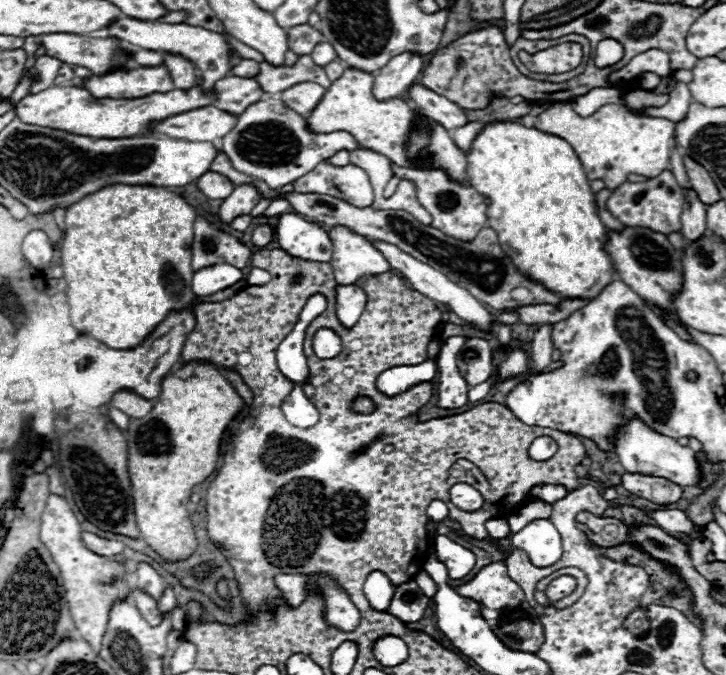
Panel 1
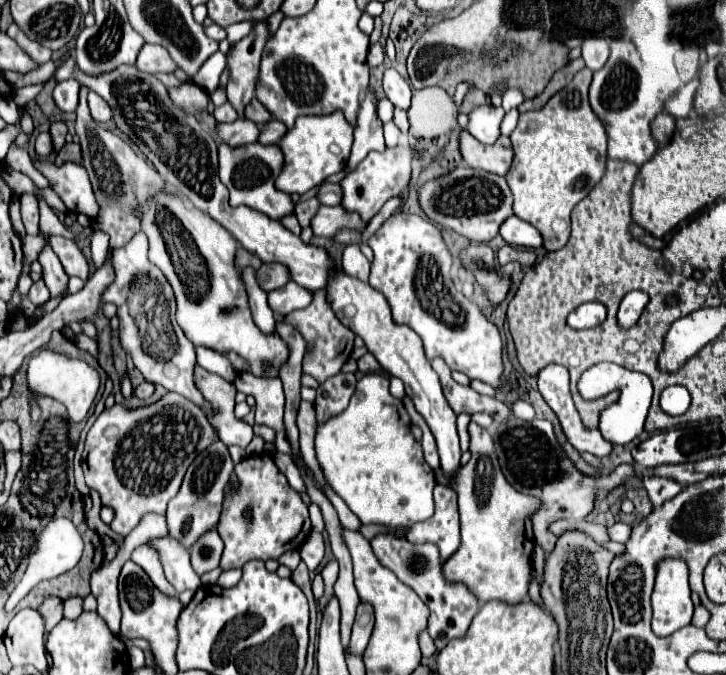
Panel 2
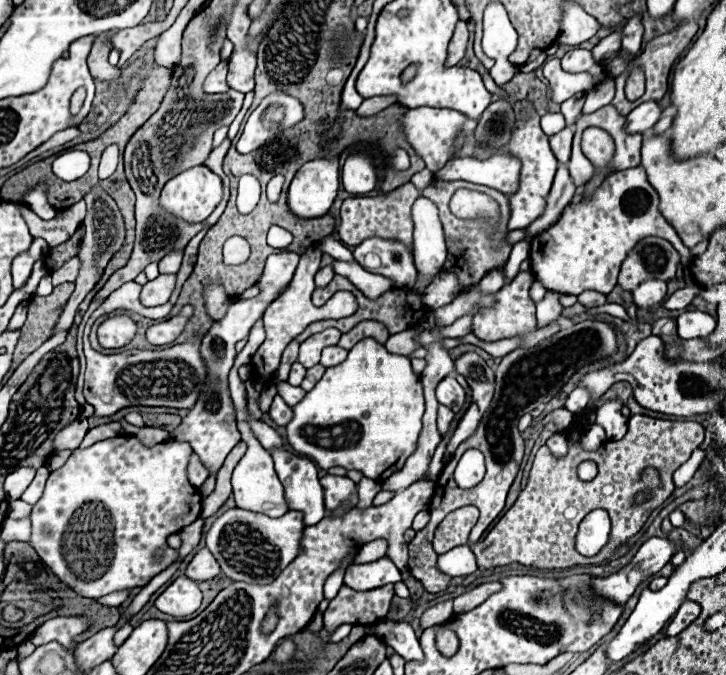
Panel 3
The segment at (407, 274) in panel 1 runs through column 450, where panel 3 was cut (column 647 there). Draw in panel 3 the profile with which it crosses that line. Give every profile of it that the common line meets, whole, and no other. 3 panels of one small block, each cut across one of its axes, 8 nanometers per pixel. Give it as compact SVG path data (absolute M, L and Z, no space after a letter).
M646 280L638 288L634 288L632 294L634 294L634 302L638 308L644 308L644 310L656 308L662 304L662 300L666 296L666 282Z

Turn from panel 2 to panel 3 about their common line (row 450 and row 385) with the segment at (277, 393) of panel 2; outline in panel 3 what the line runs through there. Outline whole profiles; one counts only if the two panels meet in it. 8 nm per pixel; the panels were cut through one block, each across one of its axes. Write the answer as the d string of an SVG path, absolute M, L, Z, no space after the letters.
M282 382L282 384L278 384L278 394L286 400L286 404L290 404L290 406L296 406L304 396L306 396L306 392L300 388L300 386L290 386L288 382Z

